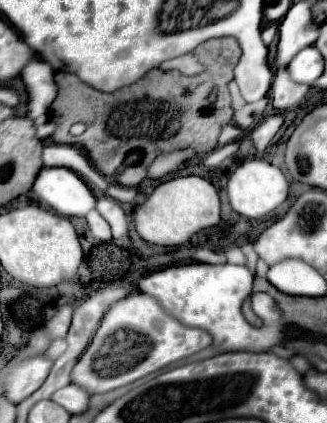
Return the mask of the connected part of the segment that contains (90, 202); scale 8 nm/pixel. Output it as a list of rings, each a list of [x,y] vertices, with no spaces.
[[[43,167],[33,193],[63,217],[85,217],[97,205],[97,197],[85,181],[65,167]]]

